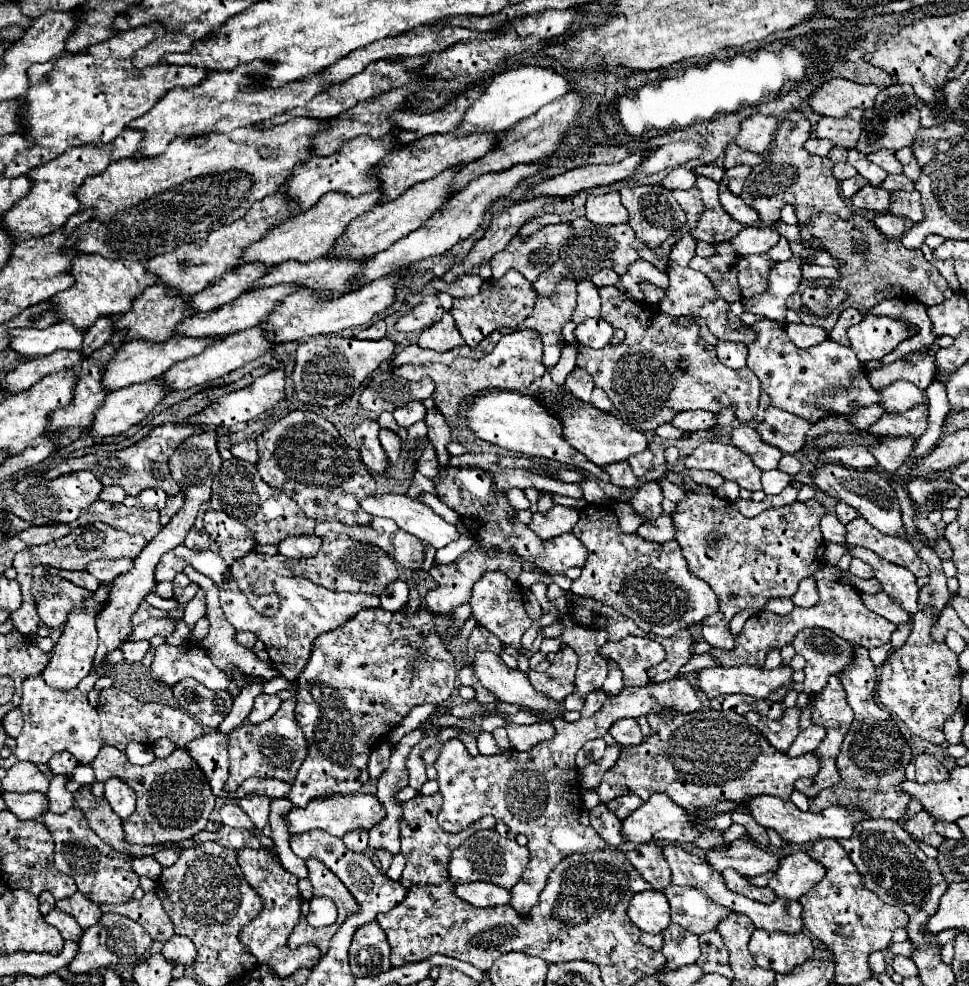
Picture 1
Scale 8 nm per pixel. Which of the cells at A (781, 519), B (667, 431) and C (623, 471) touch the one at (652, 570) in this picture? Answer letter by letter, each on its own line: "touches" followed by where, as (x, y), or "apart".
A: touches (698, 578)
B: apart
C: apart

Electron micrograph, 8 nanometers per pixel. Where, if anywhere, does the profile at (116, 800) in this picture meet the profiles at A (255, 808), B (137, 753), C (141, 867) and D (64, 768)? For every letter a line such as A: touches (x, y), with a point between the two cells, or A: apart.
A: apart
B: apart
C: apart
D: apart

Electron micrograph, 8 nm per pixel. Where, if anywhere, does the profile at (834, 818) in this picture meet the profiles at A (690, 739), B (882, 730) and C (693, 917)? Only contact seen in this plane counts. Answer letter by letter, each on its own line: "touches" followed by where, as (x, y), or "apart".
A: touches (766, 794)
B: touches (845, 808)
C: apart

